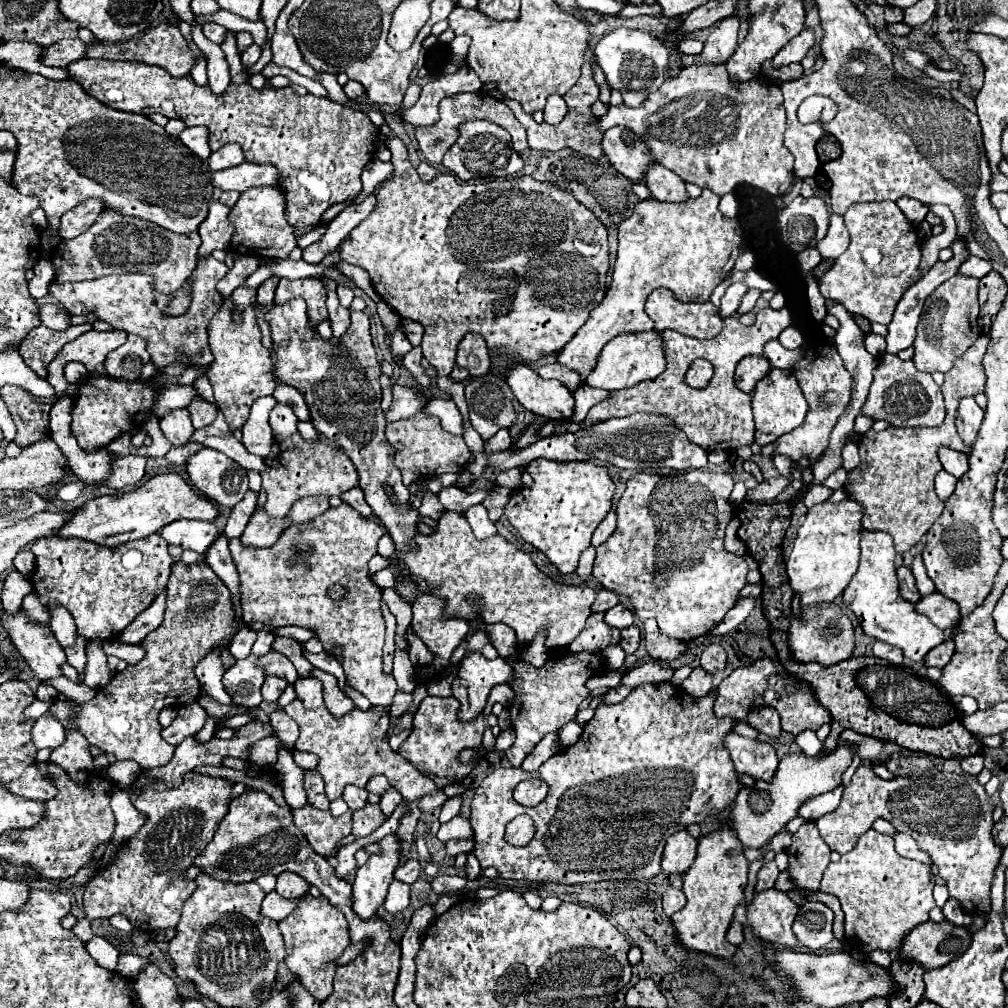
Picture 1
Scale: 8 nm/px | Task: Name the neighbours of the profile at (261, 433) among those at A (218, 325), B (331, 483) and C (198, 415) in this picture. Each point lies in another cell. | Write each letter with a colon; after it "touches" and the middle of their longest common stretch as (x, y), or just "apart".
A: touches (251, 407)
B: touches (271, 449)
C: apart

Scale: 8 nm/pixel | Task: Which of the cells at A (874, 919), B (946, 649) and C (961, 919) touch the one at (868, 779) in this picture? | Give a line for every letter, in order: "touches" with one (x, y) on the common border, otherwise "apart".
A: touches (856, 841)
B: apart
C: touches (961, 905)

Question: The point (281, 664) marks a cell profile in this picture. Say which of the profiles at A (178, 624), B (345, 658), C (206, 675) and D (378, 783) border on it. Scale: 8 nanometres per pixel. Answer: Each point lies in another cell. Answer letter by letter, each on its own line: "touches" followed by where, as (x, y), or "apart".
A: apart
B: apart
C: apart
D: apart

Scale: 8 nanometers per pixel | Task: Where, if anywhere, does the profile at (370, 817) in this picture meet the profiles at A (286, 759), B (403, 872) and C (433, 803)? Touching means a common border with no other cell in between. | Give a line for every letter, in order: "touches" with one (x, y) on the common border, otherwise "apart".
A: apart
B: apart
C: apart

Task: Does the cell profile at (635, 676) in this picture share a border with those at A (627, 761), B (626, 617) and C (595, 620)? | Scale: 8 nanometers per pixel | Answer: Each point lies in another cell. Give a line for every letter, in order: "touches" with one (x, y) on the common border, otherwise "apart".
A: touches (651, 682)
B: apart
C: apart

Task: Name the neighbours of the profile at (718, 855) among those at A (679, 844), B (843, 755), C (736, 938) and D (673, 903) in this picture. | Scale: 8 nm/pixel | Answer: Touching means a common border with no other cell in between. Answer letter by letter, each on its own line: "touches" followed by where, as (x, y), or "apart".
A: touches (693, 859)
B: touches (735, 834)
C: touches (726, 938)
D: touches (684, 904)

